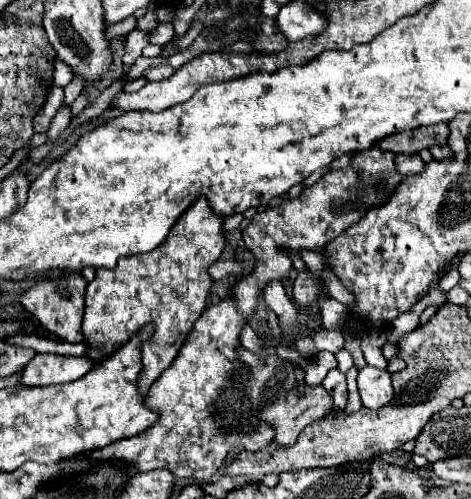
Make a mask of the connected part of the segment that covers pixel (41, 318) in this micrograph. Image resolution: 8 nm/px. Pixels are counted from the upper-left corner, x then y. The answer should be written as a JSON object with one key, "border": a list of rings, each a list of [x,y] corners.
{"border":[[[73,273],[73,277],[59,277],[51,281],[41,281],[29,291],[23,293],[21,305],[53,335],[57,335],[63,341],[69,343],[81,343],[85,341],[81,333],[81,319],[83,319],[83,289],[81,289],[81,273]]]}

